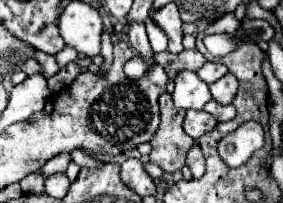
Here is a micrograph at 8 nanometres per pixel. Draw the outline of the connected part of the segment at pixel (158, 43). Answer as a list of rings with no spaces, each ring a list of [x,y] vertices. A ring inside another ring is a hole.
[[[147,19],[145,21],[145,27],[147,27],[147,35],[149,35],[149,41],[151,41],[151,47],[155,53],[161,53],[167,49],[167,35],[151,21]]]

